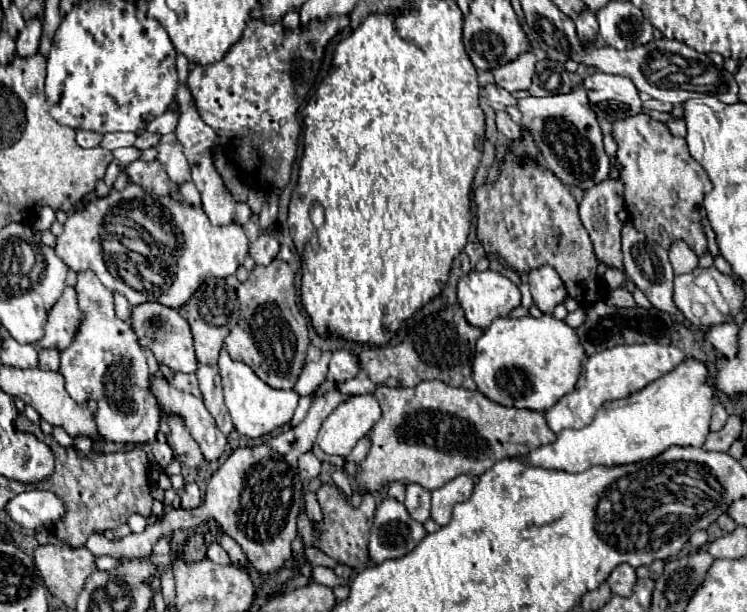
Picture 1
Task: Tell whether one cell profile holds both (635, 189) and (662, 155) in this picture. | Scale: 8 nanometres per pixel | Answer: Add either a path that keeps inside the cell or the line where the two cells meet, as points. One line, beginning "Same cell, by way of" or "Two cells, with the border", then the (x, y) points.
Same cell, by way of (647, 174)

